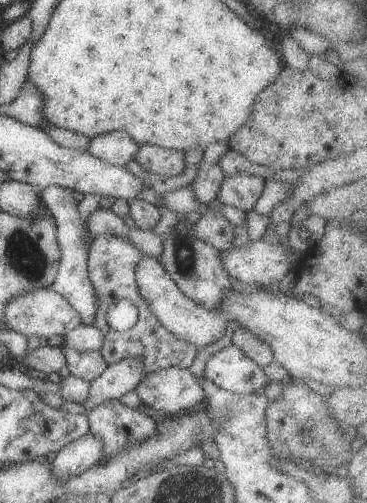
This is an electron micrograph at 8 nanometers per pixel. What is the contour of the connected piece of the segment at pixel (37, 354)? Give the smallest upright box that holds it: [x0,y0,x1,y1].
[22,347,67,377]

